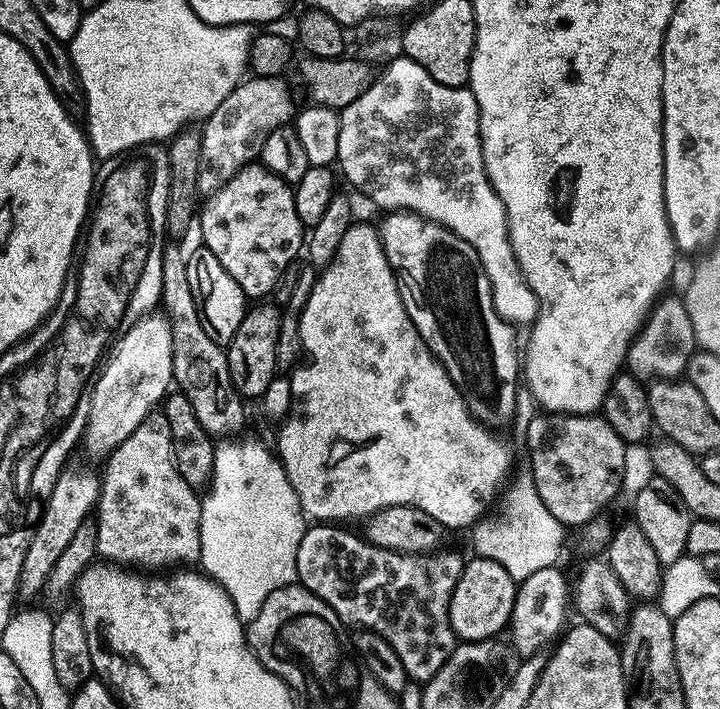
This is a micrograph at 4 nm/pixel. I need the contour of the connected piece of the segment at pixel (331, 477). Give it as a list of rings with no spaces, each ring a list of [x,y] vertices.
[[[352,223],[346,234],[342,234],[342,243],[338,246],[336,257],[329,264],[323,265],[321,272],[324,273],[315,277],[312,288],[304,300],[304,307],[298,312],[296,334],[305,360],[304,364],[297,363],[291,369],[288,380],[289,390],[292,392],[291,404],[287,415],[279,421],[280,433],[276,436],[275,451],[278,453],[281,466],[284,467],[284,473],[288,475],[290,486],[294,486],[298,494],[301,512],[312,522],[360,519],[363,521],[386,507],[412,507],[424,516],[436,520],[444,530],[471,529],[477,522],[485,519],[487,512],[484,511],[492,503],[497,503],[498,493],[509,479],[508,467],[512,464],[512,456],[508,453],[507,446],[491,432],[493,429],[487,423],[473,416],[464,395],[457,390],[444,367],[436,361],[435,354],[428,349],[426,342],[418,334],[414,322],[406,314],[406,306],[400,297],[400,288],[396,285],[396,274],[386,262],[386,256],[380,246],[380,235],[373,225],[371,228],[368,224]]]

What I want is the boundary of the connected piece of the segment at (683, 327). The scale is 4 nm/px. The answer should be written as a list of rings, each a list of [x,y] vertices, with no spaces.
[[[679,295],[667,296],[652,308],[643,327],[637,331],[635,340],[628,347],[627,371],[639,376],[644,382],[683,377],[692,353],[698,348],[694,326],[690,326],[690,314],[686,314],[683,299]]]

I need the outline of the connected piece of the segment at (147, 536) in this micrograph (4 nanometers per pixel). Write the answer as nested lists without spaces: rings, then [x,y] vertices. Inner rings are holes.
[[[156,410],[151,416],[147,416],[138,426],[138,430],[134,430],[134,434],[123,440],[105,460],[108,461],[104,464],[100,482],[95,555],[109,565],[123,566],[128,570],[143,570],[148,574],[159,573],[156,572],[159,568],[172,568],[175,564],[186,563],[187,560],[199,561],[201,497],[197,489],[191,488],[182,478],[182,474],[178,474],[172,457],[170,426],[163,411]]]

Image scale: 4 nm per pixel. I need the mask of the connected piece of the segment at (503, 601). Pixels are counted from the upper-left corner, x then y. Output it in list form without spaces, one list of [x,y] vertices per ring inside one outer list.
[[[484,556],[469,559],[458,578],[458,586],[454,586],[454,594],[450,598],[448,613],[450,614],[452,629],[455,630],[457,637],[464,642],[488,642],[499,637],[496,635],[503,628],[505,631],[512,619],[512,607],[514,606],[517,587],[517,581],[512,580],[510,574],[506,574],[506,570],[502,570],[502,566],[498,566],[498,562],[487,560]]]

